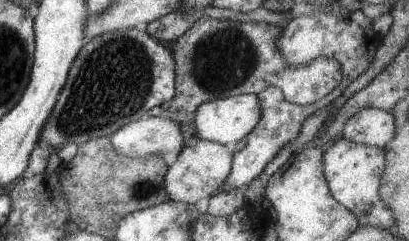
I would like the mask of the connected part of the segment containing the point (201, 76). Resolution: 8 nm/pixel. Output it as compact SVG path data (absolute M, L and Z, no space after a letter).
M198 18L193 26L170 46L176 67L175 97L149 110L146 116L173 119L183 132L185 147L189 147L197 140L193 116L197 108L205 102L241 94L259 95L269 86L278 87L289 103L297 105L311 105L327 97L343 77L341 66L335 60L323 56L305 66L293 64L291 60L281 56L275 46L281 32L283 28L273 24L243 24L235 20Z

